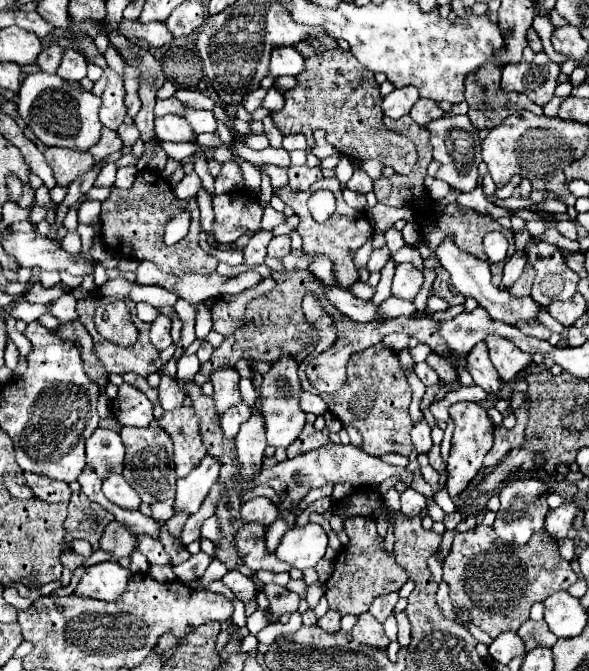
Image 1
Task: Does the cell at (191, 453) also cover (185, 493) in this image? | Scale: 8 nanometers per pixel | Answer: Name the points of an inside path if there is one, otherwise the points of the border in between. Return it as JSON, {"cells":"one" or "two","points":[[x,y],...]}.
{"cells":"two","points":[[177,479],[188,476],[200,464],[207,453]]}

